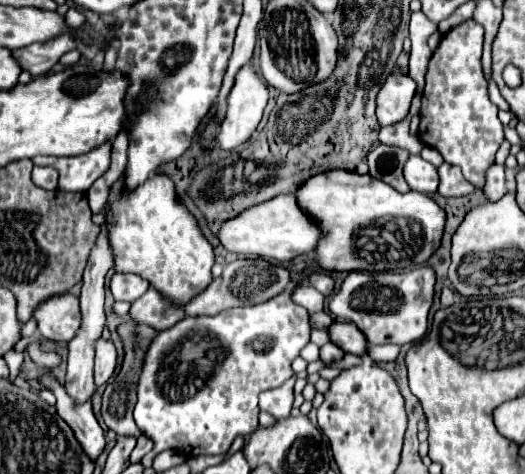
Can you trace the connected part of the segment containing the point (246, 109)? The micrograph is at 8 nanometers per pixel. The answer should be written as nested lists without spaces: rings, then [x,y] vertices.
[[[248,62],[248,66],[242,66],[236,74],[236,82],[230,90],[230,96],[228,96],[228,110],[226,110],[226,118],[222,122],[222,128],[220,128],[220,134],[218,134],[218,140],[220,140],[220,146],[222,150],[232,150],[236,146],[240,146],[242,142],[246,142],[256,126],[260,124],[262,120],[262,112],[266,108],[266,102],[268,102],[268,84],[264,82],[264,78],[254,70],[252,62]]]

